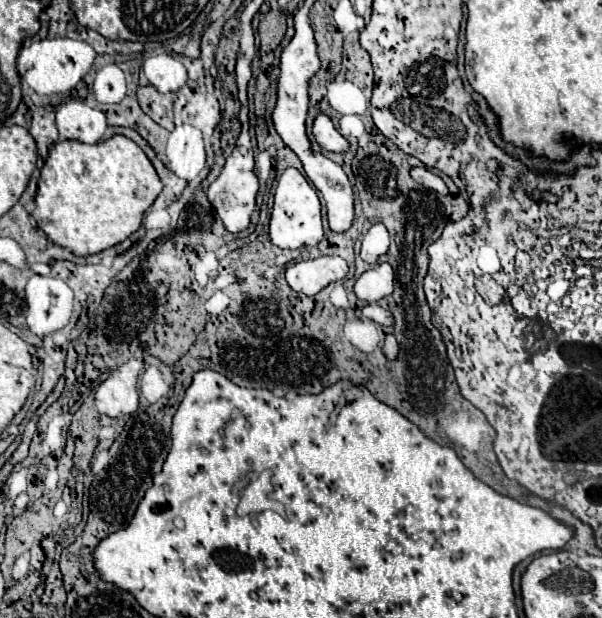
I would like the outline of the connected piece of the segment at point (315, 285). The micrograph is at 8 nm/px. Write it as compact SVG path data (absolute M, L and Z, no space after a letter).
M320 256L314 260L304 260L286 270L286 280L298 294L314 296L326 288L330 278L340 278L342 272L348 274L348 264L338 256Z

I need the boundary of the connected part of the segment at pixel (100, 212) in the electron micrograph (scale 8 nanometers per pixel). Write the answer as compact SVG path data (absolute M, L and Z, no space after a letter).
M116 134L96 144L84 144L74 140L56 142L38 178L36 208L32 212L38 228L58 246L68 248L76 256L90 256L124 242L142 226L144 212L162 192L162 182L150 164L144 150L130 138Z

